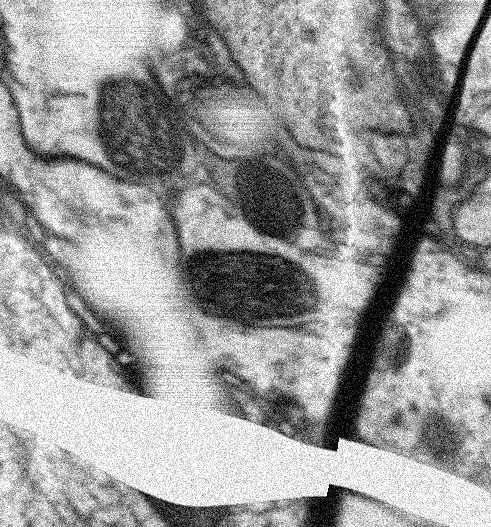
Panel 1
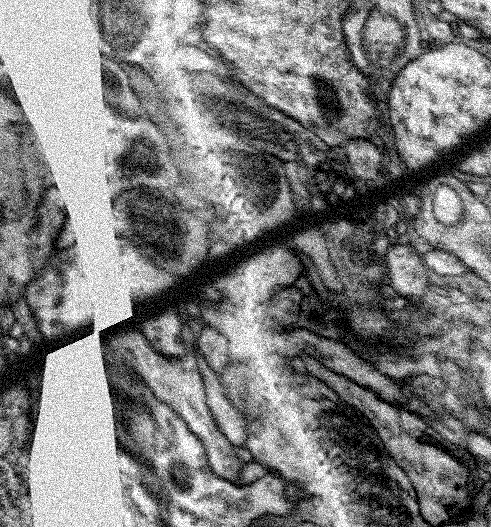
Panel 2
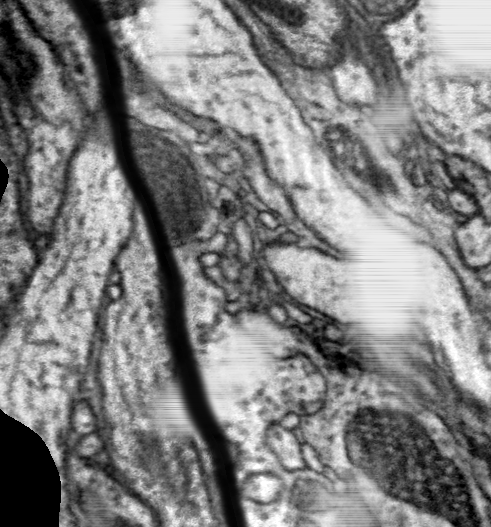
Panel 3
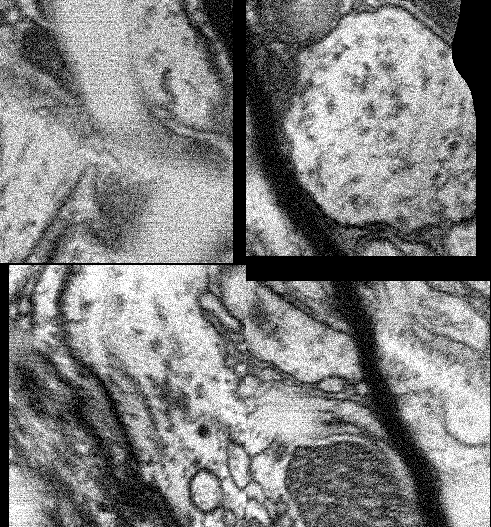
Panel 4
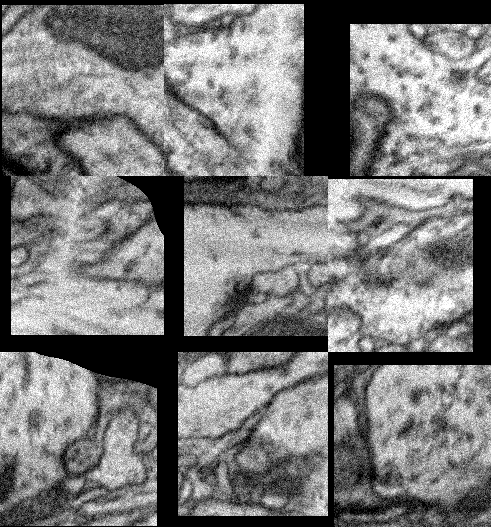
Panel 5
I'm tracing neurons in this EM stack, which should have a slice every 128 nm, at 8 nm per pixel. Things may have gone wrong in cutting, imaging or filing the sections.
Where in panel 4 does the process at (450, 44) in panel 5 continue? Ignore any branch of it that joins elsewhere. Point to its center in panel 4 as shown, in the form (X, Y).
(241, 466)

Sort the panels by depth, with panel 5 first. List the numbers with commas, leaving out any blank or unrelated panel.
5, 3, 4, 2, 1

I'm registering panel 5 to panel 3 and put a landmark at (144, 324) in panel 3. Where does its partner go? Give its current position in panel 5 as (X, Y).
(197, 148)

